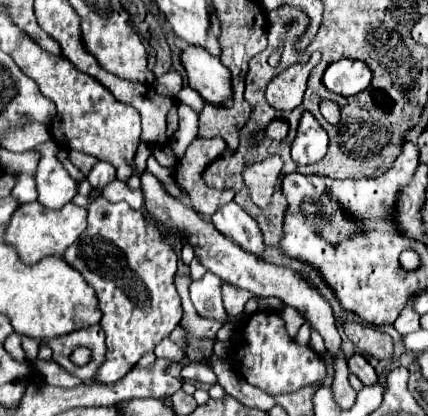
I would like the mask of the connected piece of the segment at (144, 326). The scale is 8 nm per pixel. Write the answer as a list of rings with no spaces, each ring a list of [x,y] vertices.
[[[98,197],[88,207],[88,229],[72,247],[68,247],[64,259],[74,269],[78,269],[84,275],[84,279],[96,289],[100,307],[104,311],[100,325],[106,331],[108,351],[106,351],[106,361],[96,373],[96,383],[116,383],[138,363],[138,359],[144,353],[152,351],[160,339],[168,337],[182,319],[180,297],[174,287],[174,275],[178,263],[174,237],[164,225],[158,225],[156,221],[148,219],[142,209],[132,209],[124,201],[110,203],[106,197]]]

